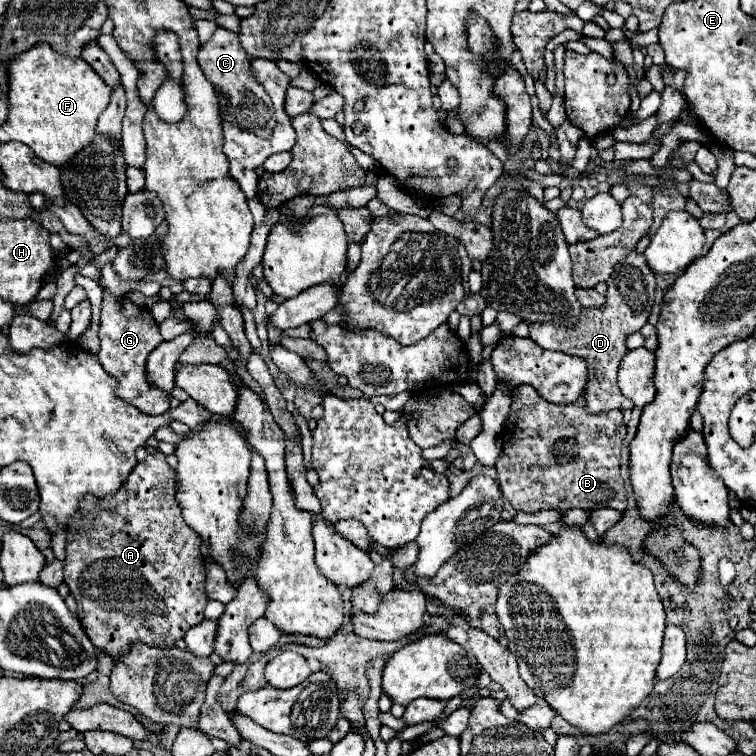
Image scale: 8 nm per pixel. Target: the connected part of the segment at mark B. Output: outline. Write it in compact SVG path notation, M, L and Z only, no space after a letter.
M528 384L518 386L512 392L512 410L500 434L504 442L502 454L494 464L504 498L512 504L514 510L526 514L536 514L548 508L556 508L556 510L614 508L624 512L626 490L620 476L620 446L624 436L626 436L626 428L622 424L622 412L610 410L608 414L606 412L590 414L586 410L584 392L572 404L552 404L540 398L532 386Z

